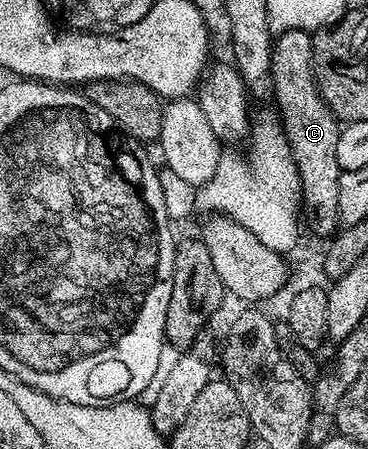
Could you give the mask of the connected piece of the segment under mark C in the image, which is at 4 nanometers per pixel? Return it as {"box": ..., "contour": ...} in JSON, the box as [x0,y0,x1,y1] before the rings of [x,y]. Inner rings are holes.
{"box":[270,28,343,237],"contour":[[[298,28],[278,33],[271,46],[270,87],[275,92],[275,102],[281,112],[282,130],[287,136],[287,145],[291,148],[291,157],[295,160],[299,172],[301,202],[305,212],[311,215],[311,224],[323,235],[330,237],[339,224],[337,210],[337,189],[340,188],[343,169],[337,158],[337,142],[341,131],[341,121],[329,110],[321,98],[315,81],[313,66],[312,33]]]}

